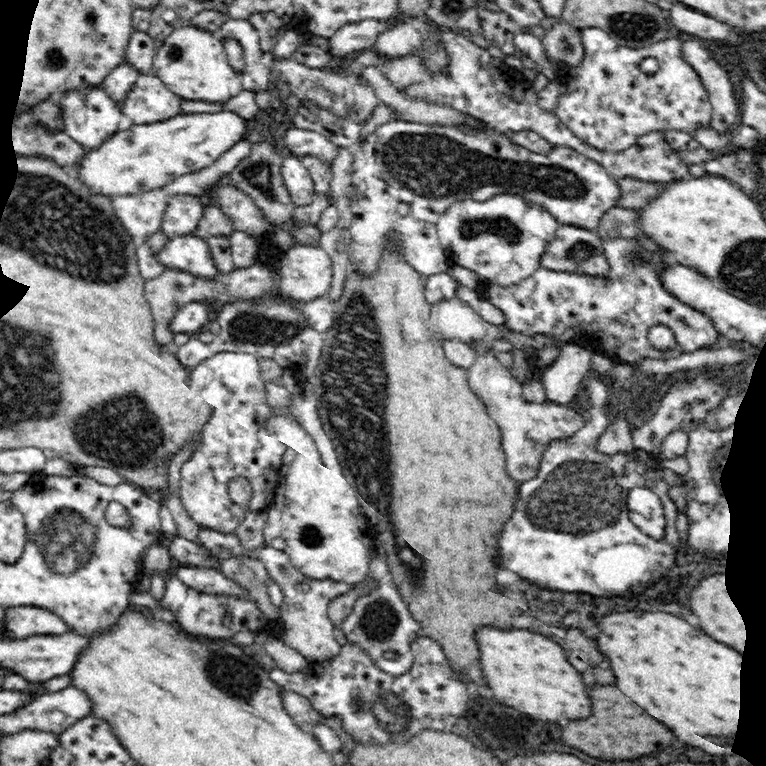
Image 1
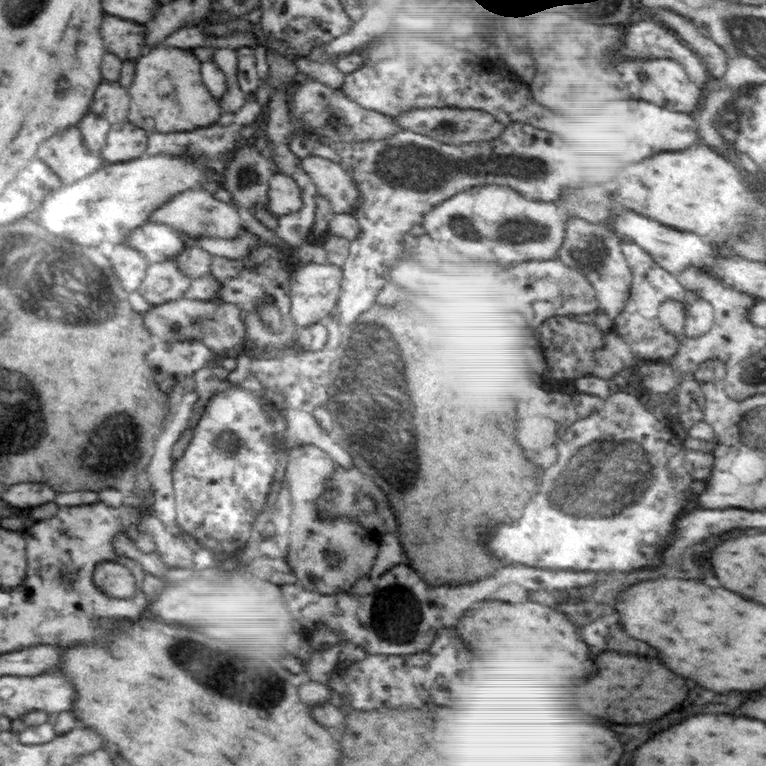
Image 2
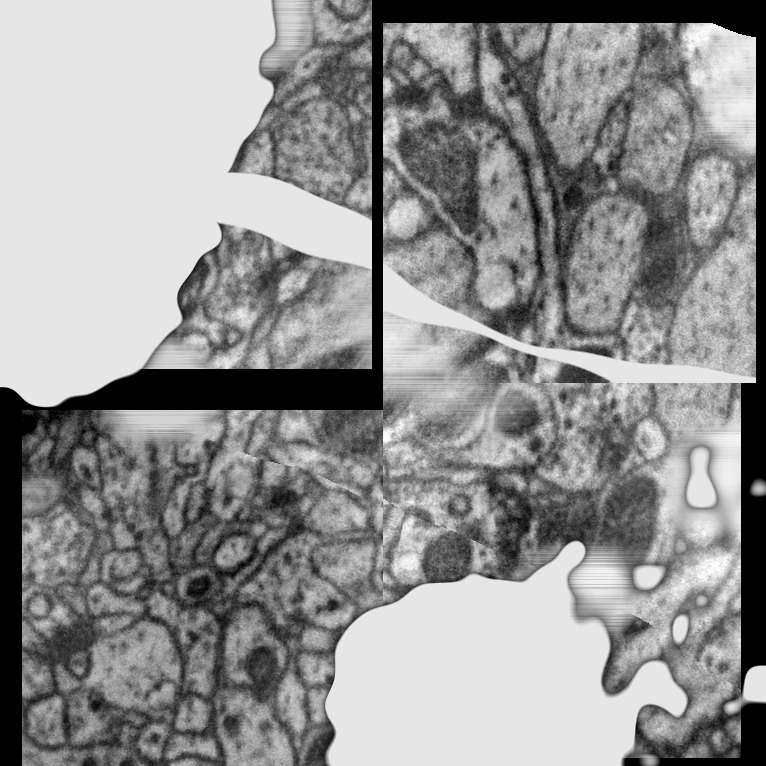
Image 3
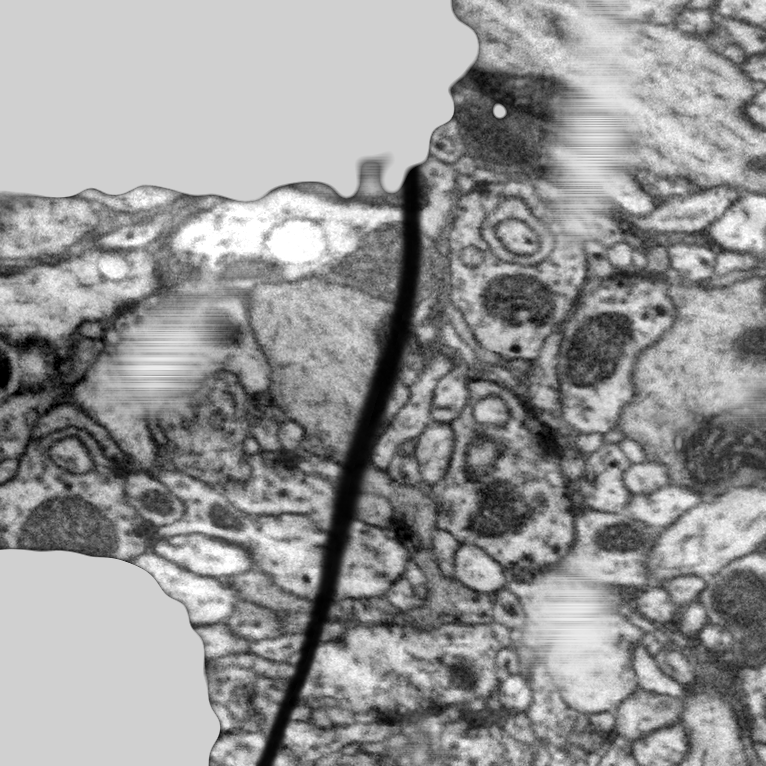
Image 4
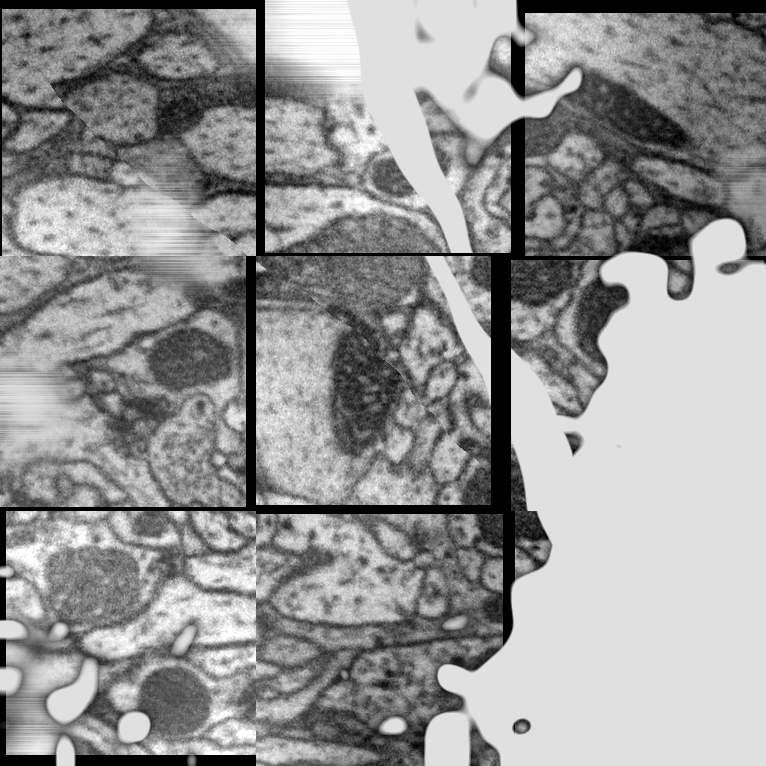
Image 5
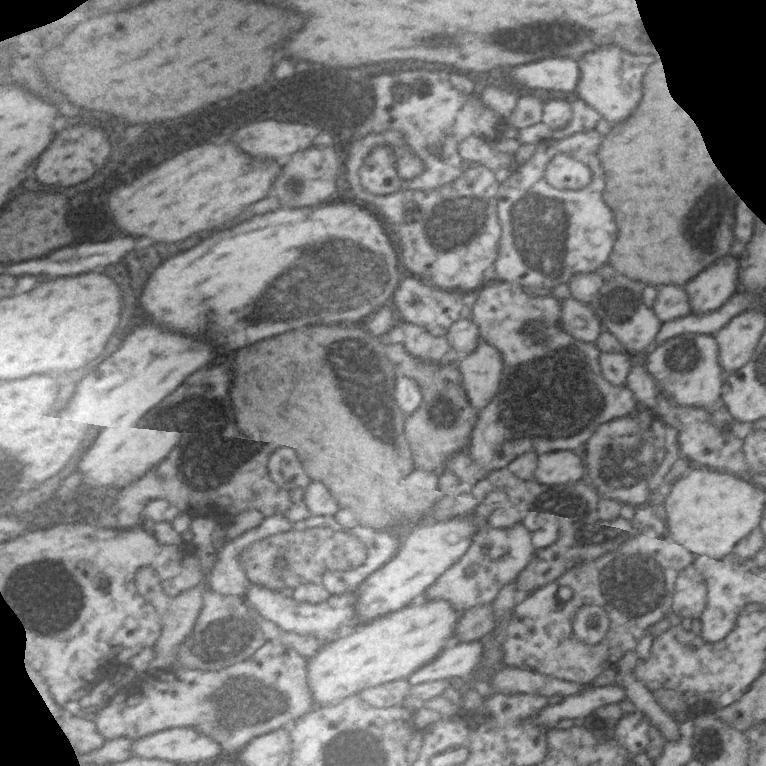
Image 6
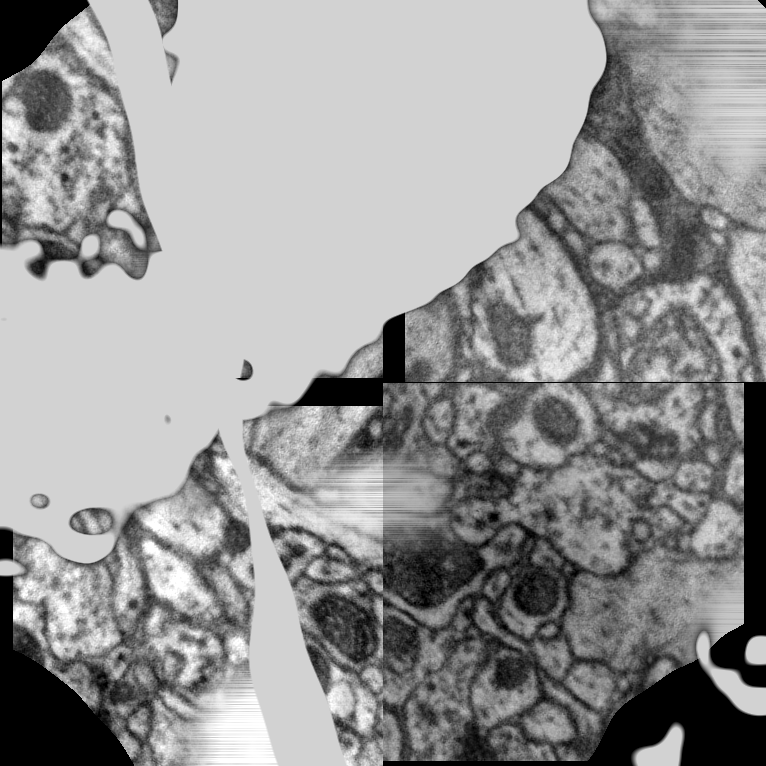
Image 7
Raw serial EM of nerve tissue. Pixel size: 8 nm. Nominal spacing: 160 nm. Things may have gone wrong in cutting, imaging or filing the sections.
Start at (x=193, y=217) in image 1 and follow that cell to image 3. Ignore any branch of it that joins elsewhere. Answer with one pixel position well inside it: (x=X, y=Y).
(x=289, y=699)

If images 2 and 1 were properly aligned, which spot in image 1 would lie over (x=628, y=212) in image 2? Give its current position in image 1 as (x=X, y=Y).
(x=633, y=234)

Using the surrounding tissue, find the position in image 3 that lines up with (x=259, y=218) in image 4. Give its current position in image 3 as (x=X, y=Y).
(x=521, y=252)

